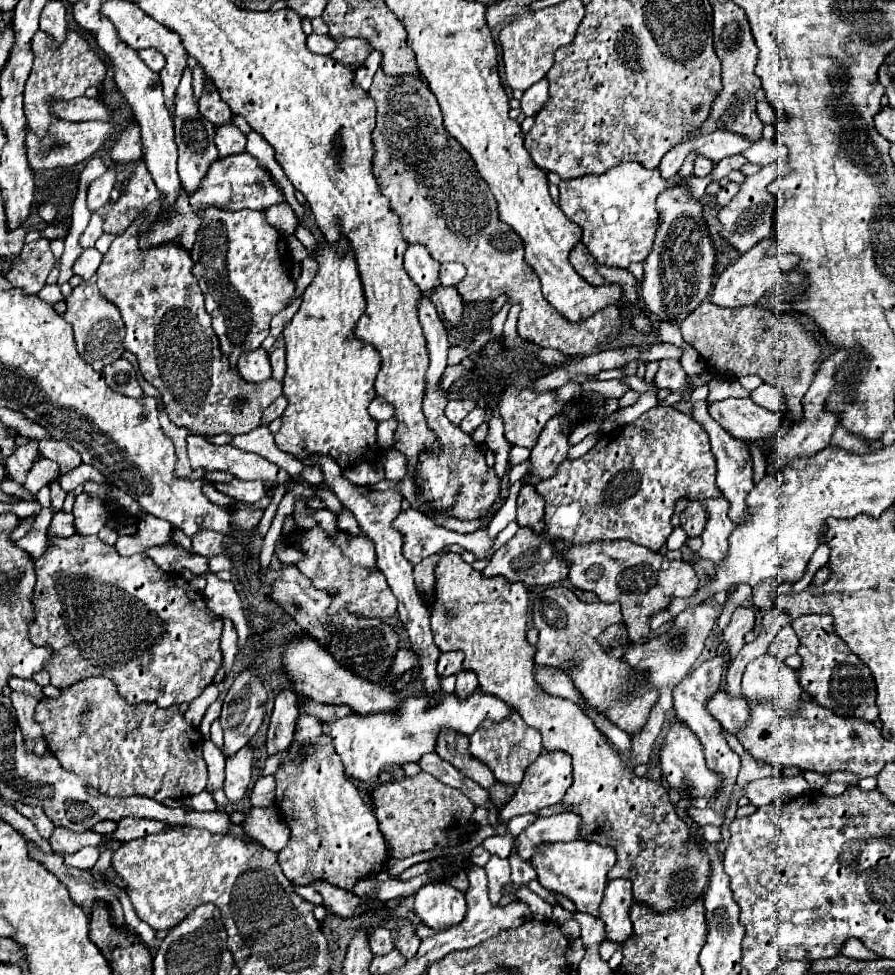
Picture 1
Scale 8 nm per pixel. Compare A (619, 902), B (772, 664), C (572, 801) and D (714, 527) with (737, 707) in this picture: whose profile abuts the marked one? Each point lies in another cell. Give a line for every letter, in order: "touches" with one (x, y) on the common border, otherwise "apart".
A: apart
B: touches (745, 699)
C: apart
D: apart

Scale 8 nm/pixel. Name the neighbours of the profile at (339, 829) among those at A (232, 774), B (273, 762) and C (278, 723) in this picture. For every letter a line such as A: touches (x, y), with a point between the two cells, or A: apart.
A: apart
B: touches (281, 764)
C: touches (294, 730)

